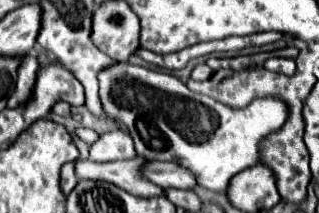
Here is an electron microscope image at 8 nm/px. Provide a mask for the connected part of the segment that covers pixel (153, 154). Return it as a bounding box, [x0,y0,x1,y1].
[99,62,287,192]

